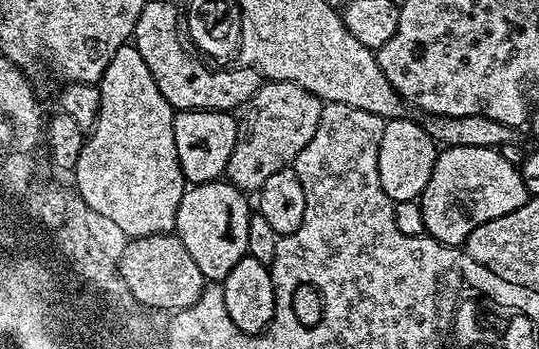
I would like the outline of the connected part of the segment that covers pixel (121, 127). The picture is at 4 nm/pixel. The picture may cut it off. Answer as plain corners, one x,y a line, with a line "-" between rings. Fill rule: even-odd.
132,45
116,49
116,57
108,61
108,69
104,69
97,88
100,93
98,124
89,132
80,153
80,161
76,161
72,172
73,186
84,202
102,217
108,217
113,224
120,225
128,237
173,232
176,209
180,209
180,197
188,186
176,157
174,108
164,101
164,93
160,93
152,73
148,73
144,57
140,57

